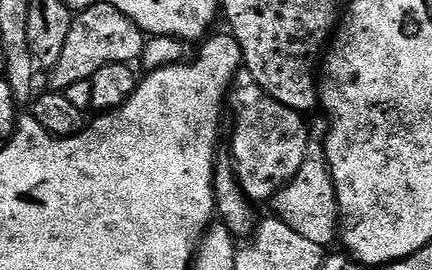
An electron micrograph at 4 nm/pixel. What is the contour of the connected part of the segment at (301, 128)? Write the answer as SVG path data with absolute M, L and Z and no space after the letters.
M244 68L238 70L232 84L227 88L227 110L233 113L233 171L237 173L239 184L249 201L262 204L276 199L277 195L289 185L289 182L303 168L303 160L308 158L311 149L309 143L309 126L304 122L302 111L287 108L287 104L279 104L275 96L267 96L263 88L259 88L259 80L251 76L251 72Z

